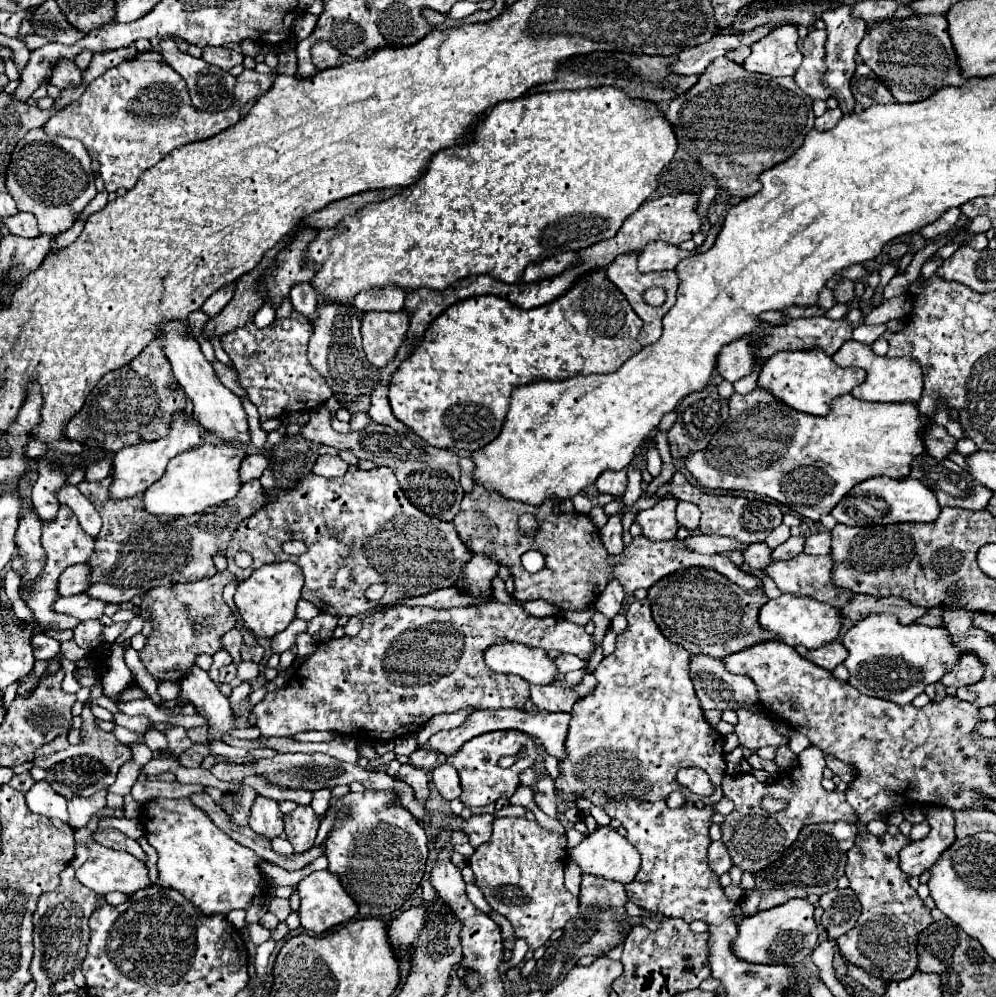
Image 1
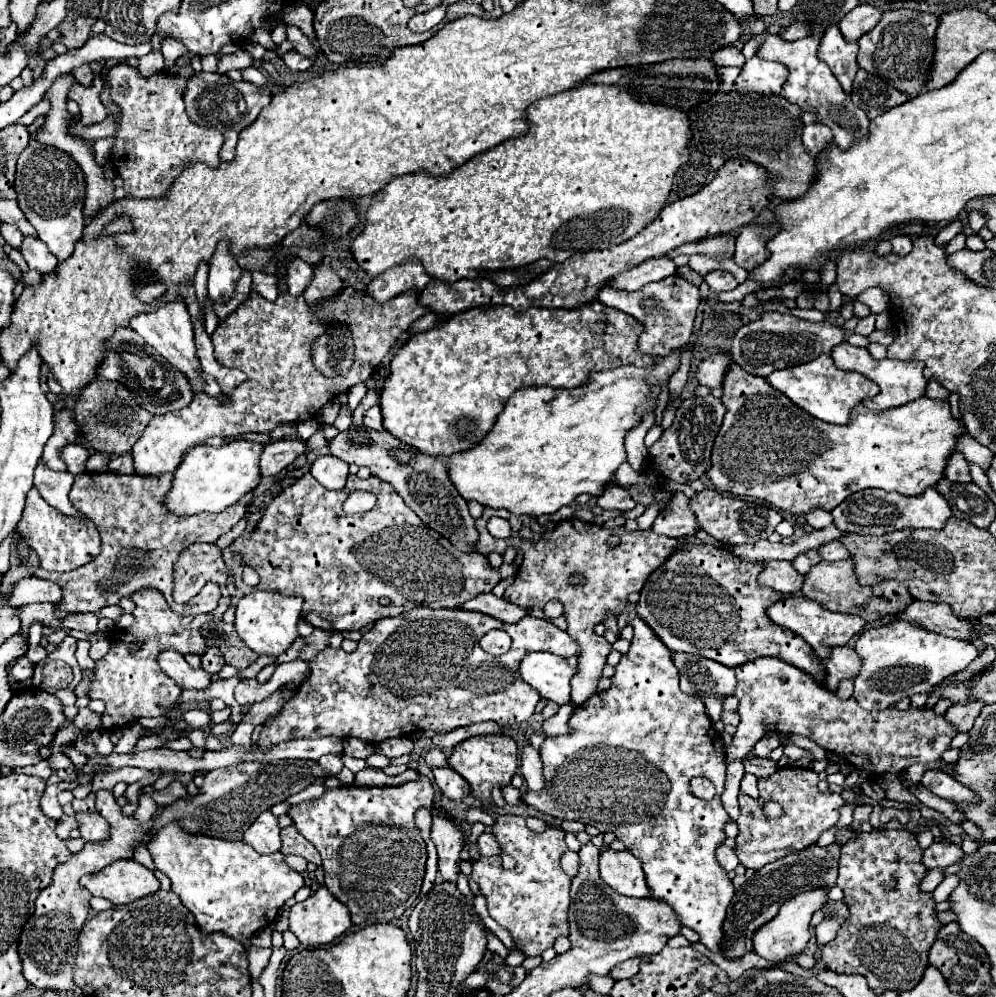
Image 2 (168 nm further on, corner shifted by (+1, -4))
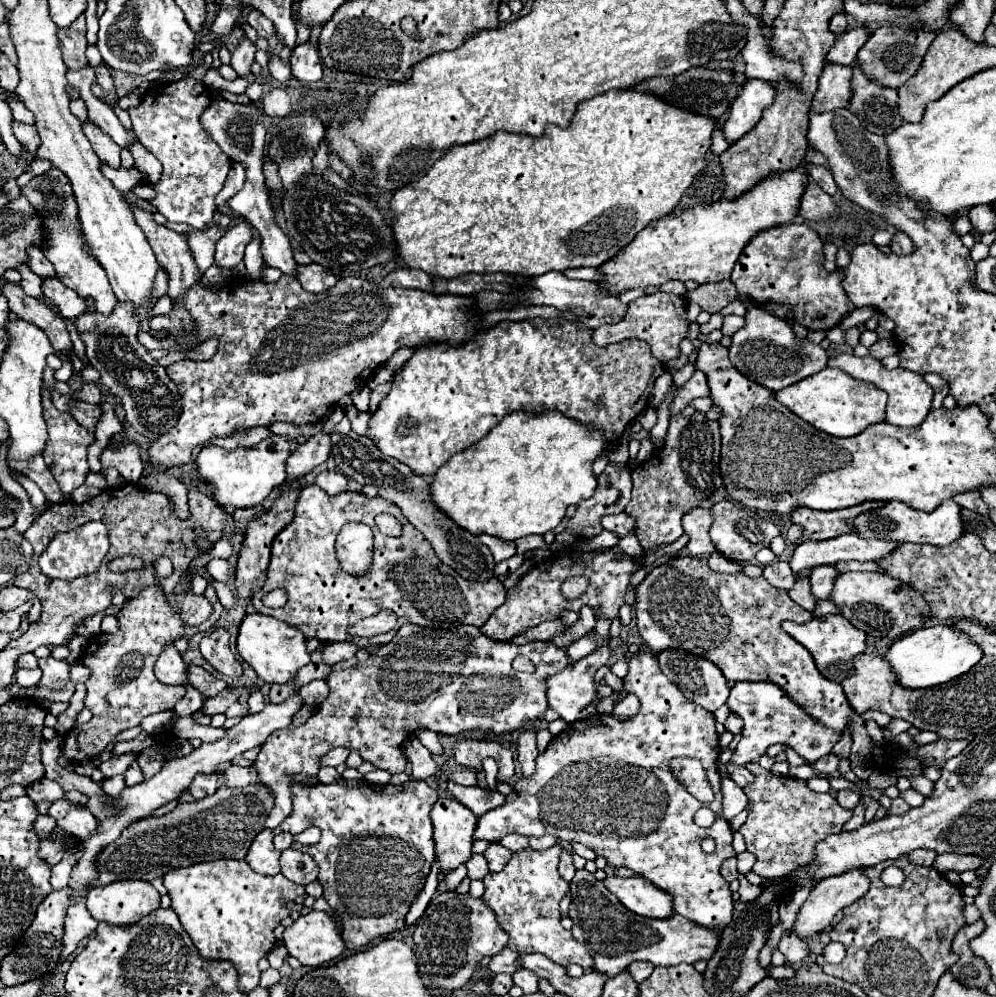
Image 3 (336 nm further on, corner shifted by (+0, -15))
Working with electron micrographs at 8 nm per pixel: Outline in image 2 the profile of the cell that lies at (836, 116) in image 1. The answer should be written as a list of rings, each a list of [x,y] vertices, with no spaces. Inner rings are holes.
[[[814,122],[804,126],[804,134],[802,134],[802,142],[806,146],[806,150],[816,156],[820,150],[826,148],[826,144],[832,140],[832,130],[826,124]]]

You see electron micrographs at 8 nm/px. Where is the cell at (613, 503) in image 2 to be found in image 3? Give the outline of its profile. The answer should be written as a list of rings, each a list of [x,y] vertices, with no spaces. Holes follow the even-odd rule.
[[[619,513],[619,515],[605,515],[603,519],[601,519],[601,525],[603,525],[603,529],[607,529],[607,531],[611,531],[611,533],[615,533],[617,537],[625,537],[627,533],[631,533],[635,527],[635,523],[633,523],[633,517],[629,517],[627,513]]]

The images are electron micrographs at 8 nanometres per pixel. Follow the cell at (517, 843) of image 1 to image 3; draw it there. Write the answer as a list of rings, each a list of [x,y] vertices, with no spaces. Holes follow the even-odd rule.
[[[553,845],[551,849],[545,851],[525,849],[513,853],[513,859],[505,865],[503,871],[489,873],[483,879],[485,893],[481,899],[489,903],[503,931],[509,935],[507,947],[501,953],[494,955],[488,965],[493,976],[500,973],[512,975],[519,969],[517,963],[519,957],[527,953],[541,953],[561,967],[567,967],[569,963],[577,963],[583,969],[593,969],[593,957],[589,955],[589,951],[573,939],[571,931],[561,927],[559,901],[569,891],[569,885],[557,873],[561,851],[563,851],[561,845]]]

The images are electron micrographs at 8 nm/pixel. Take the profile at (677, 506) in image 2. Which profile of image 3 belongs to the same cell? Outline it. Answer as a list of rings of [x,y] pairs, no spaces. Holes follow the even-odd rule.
[[[701,507],[693,509],[691,513],[687,513],[683,517],[683,529],[689,535],[689,543],[687,543],[689,555],[705,557],[705,555],[711,555],[715,551],[715,547],[709,539],[709,527],[711,525],[713,525],[711,511],[701,509]]]

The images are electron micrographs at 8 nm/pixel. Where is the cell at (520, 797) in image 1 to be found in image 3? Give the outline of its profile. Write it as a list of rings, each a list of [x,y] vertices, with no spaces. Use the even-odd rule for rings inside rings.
[[[449,781],[447,787],[449,787],[451,797],[455,797],[465,807],[469,807],[477,817],[499,807],[505,801],[505,795],[501,795],[497,791],[483,789],[483,787],[463,787],[463,785],[457,785],[453,781]]]

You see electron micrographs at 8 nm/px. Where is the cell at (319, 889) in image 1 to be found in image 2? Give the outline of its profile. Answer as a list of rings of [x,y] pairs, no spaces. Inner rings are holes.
[[[318,884],[312,896],[290,908],[290,930],[306,948],[330,944],[350,926],[352,920],[348,908],[322,884]]]

